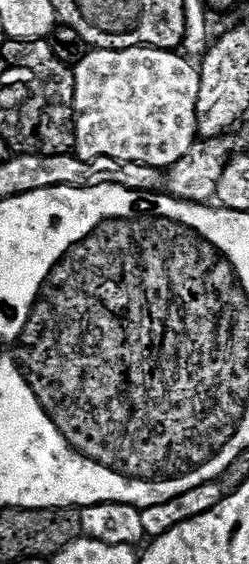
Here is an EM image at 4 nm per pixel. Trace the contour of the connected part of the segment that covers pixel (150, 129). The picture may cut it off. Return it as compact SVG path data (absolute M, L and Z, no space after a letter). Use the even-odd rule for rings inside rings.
M95 49L73 66L74 139L78 160L87 163L140 163L153 169L169 170L199 140L197 100L199 66L168 49Z

